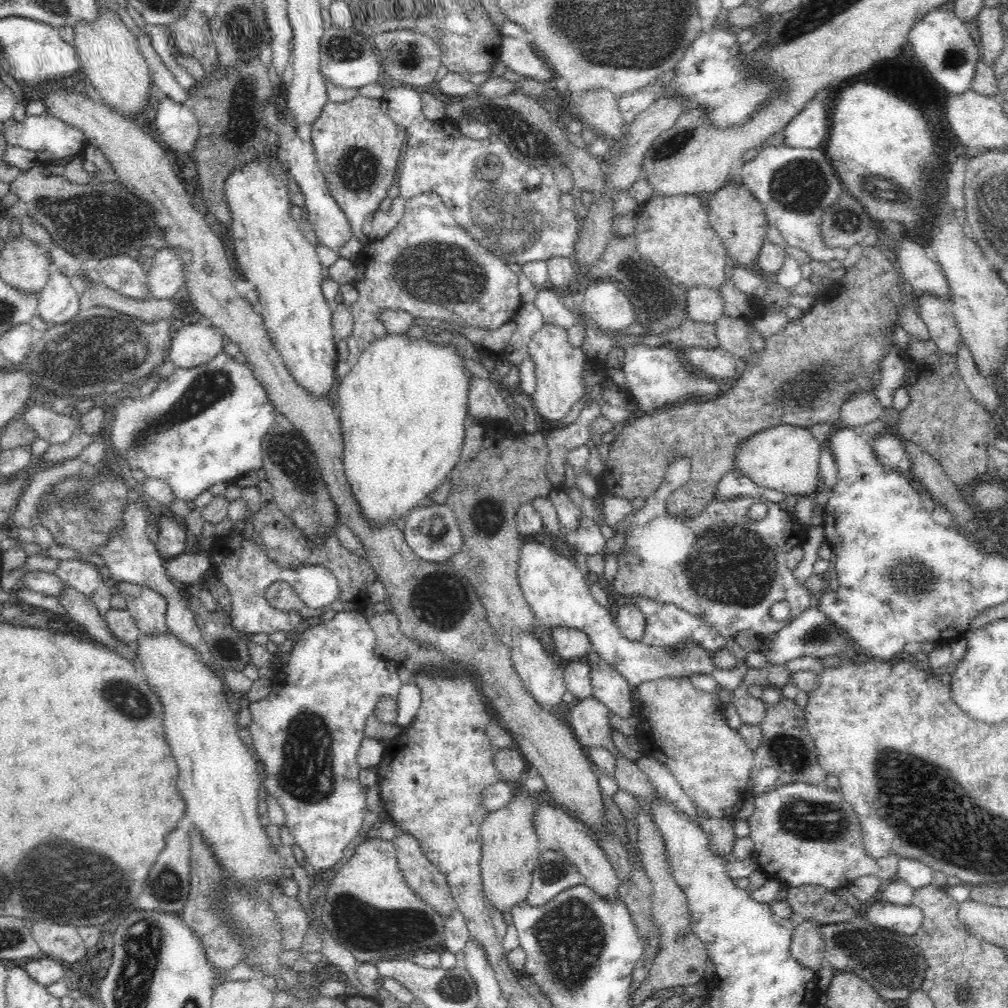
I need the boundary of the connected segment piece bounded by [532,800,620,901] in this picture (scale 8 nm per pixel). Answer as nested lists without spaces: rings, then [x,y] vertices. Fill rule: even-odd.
[[[543,801],[534,813],[532,824],[539,838],[542,851],[551,850],[562,853],[564,857],[584,876],[586,884],[605,900],[614,901],[619,897],[620,880],[616,876],[614,867],[604,853],[604,849],[597,844],[597,839],[587,829],[580,826],[580,822],[572,817],[560,806]]]

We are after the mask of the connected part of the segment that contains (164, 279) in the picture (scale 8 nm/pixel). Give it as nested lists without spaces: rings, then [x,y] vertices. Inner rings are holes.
[[[162,248],[154,256],[154,264],[147,264],[146,277],[152,298],[164,300],[174,298],[185,286],[184,266],[190,262],[192,253],[188,249]]]

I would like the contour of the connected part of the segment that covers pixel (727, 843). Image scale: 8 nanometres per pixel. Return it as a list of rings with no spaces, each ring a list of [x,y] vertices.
[[[699,812],[698,820],[704,832],[712,837],[711,849],[713,852],[729,860],[734,850],[734,841],[737,840],[732,826],[732,817],[704,817],[702,812]]]

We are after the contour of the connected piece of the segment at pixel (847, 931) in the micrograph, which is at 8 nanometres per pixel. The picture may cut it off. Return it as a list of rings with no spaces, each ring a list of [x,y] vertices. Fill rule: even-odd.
[[[860,915],[850,921],[822,925],[824,957],[834,970],[848,970],[866,980],[885,1001],[908,1000],[914,990],[922,990],[926,960],[913,936],[872,925]]]

